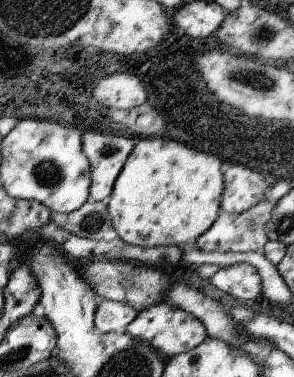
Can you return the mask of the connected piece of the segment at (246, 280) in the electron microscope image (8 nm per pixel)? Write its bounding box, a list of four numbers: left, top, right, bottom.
[210,264,264,302]

